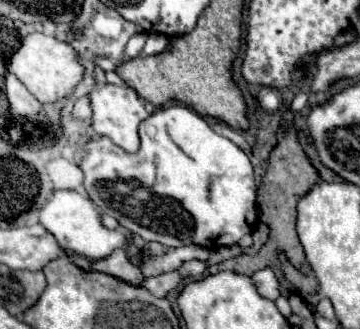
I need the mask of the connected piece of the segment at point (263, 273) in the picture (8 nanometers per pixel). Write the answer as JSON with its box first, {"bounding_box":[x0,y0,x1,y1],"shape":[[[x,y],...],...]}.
{"bounding_box":[253,269,279,301],"shape":[[[261,269],[257,273],[253,273],[253,283],[257,287],[257,293],[265,299],[271,299],[275,301],[279,297],[279,283],[277,283],[277,277],[271,269]]]}

